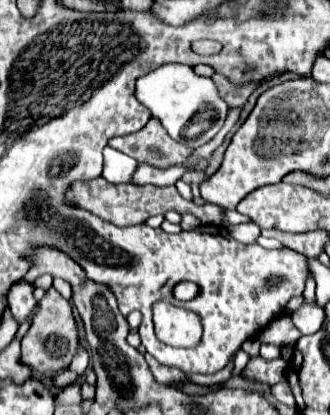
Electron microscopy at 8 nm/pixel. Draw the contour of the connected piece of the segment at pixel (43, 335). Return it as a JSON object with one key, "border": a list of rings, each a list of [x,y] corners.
{"border":[[[49,287],[39,301],[39,311],[33,317],[33,323],[23,337],[23,361],[33,367],[37,373],[57,373],[69,367],[71,359],[75,357],[79,349],[79,333],[77,333],[77,321],[71,309],[71,303],[63,299],[53,287]]]}

